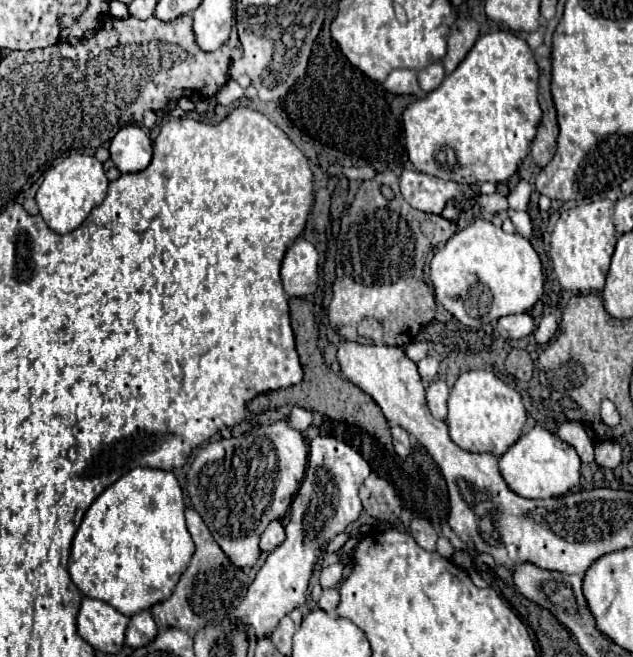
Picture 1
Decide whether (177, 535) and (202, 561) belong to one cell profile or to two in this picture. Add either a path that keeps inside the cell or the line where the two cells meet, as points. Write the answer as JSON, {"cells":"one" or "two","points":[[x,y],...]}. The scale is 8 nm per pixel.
{"cells":"two","points":[[181,579],[183,572],[189,567],[191,558],[196,550],[195,543],[192,541],[192,536],[189,534],[189,529],[186,525],[186,509]]}

